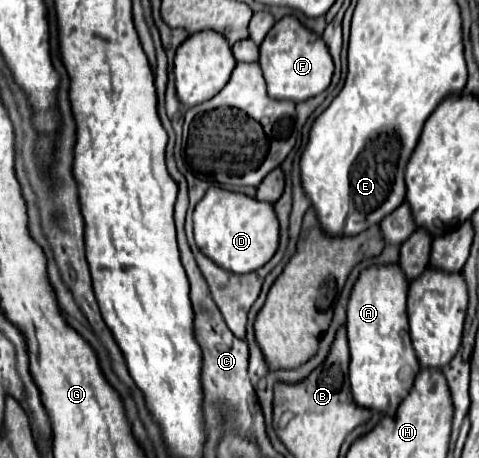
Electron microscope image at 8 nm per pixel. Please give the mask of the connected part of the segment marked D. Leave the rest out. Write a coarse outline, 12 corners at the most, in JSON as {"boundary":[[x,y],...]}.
{"boundary":[[210,187],[194,209],[200,251],[234,273],[278,249],[272,203]]}

